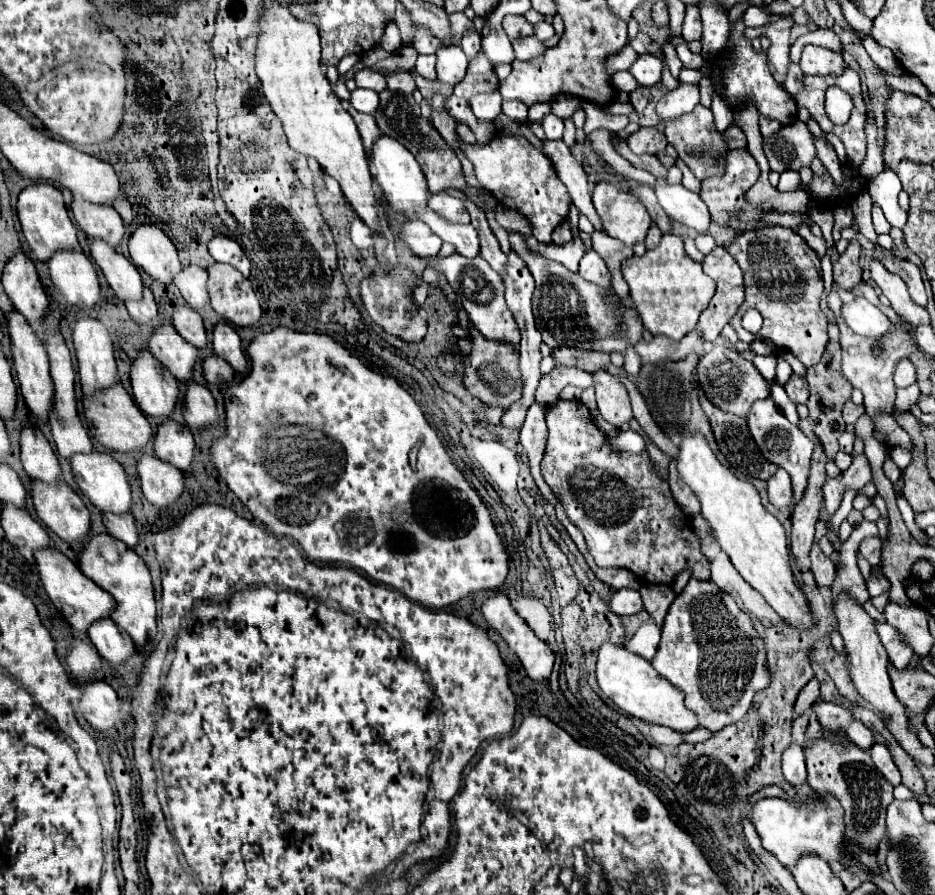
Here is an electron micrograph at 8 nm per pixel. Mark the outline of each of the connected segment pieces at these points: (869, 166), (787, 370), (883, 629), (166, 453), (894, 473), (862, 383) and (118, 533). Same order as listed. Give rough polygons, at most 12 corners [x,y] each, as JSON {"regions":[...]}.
{"regions":[[[868,112],[868,152],[858,168],[862,178],[874,180],[882,170],[876,126]],[[778,358],[776,366],[776,378],[780,384],[784,384],[792,368],[790,364],[782,358]],[[876,620],[876,632],[896,668],[906,668],[914,650],[888,622]],[[164,422],[154,438],[160,460],[188,472],[194,438],[188,426]],[[889,444],[883,471],[892,483],[896,483],[902,471],[892,461]],[[838,318],[842,374],[864,394],[868,416],[892,412],[892,374],[918,346],[892,324],[878,340]],[[104,516],[108,532],[128,548],[138,544],[134,516]]]}

